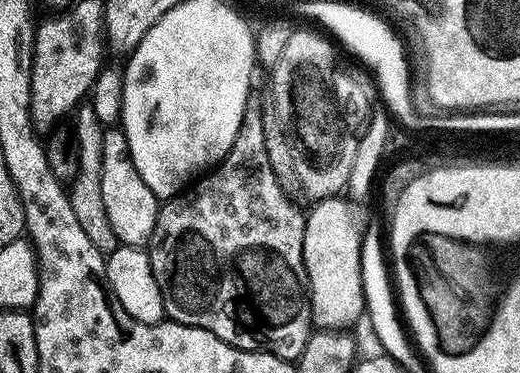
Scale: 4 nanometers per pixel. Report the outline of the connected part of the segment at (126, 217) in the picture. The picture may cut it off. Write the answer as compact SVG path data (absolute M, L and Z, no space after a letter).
M118 125L109 126L102 132L100 191L104 193L104 213L108 213L108 225L112 225L112 233L116 233L119 244L145 248L156 229L160 201L152 193L152 189L144 185L144 177L136 173L126 135Z

